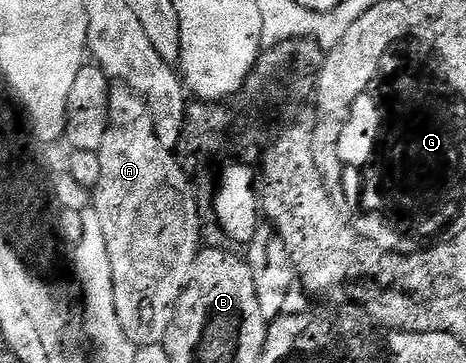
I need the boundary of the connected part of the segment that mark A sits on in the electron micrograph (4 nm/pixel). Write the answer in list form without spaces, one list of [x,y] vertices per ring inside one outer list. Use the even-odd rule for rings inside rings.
[[[121,83],[111,88],[108,103],[108,131],[104,135],[104,143],[98,148],[97,155],[100,159],[100,183],[92,191],[92,207],[96,211],[96,216],[100,218],[100,228],[104,231],[104,243],[108,245],[108,263],[112,267],[112,291],[116,301],[116,319],[120,319],[120,327],[124,335],[134,346],[156,345],[165,338],[170,329],[174,318],[174,307],[180,295],[186,290],[186,284],[190,281],[190,268],[194,265],[194,260],[198,257],[202,245],[202,220],[197,211],[196,189],[194,185],[190,186],[190,181],[186,178],[185,171],[182,170],[181,163],[183,162],[171,150],[166,149],[164,143],[160,143],[160,139],[156,139],[152,115],[142,102],[142,96]]]

